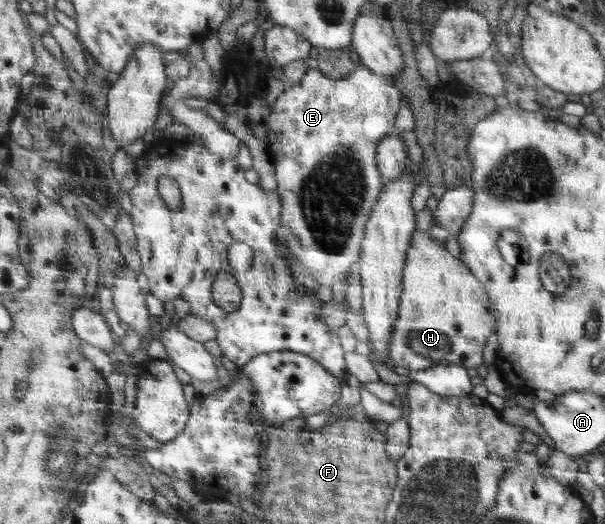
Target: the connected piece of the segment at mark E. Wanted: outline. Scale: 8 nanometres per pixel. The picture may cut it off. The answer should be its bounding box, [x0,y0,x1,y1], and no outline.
[264,65,400,293]

